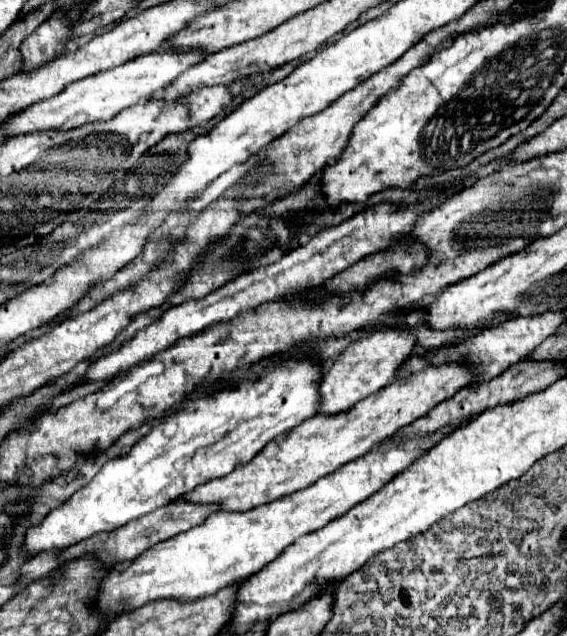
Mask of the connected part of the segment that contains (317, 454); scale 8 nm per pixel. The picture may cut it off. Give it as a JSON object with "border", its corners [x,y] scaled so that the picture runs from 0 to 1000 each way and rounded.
{"border":[[[778,575],[778,582],[750,582],[750,588],[735,588],[735,594],[697,594],[672,612],[672,619],[644,626],[644,632],[633,632],[616,651],[591,651],[587,657],[552,654],[531,664],[517,676],[496,682],[496,689],[481,689],[446,726],[414,733],[397,752],[379,752],[362,764],[347,764],[340,777],[326,777],[326,783],[316,786],[333,792],[376,792],[393,805],[436,805],[492,786],[647,714],[665,695],[690,689],[707,670],[732,664],[785,626],[795,626],[820,601],[827,601],[827,582],[820,582],[820,575]]]}

